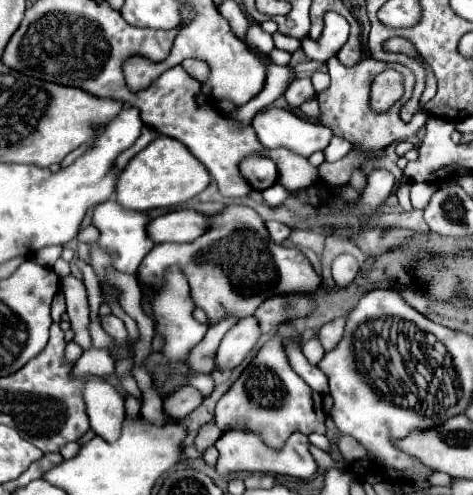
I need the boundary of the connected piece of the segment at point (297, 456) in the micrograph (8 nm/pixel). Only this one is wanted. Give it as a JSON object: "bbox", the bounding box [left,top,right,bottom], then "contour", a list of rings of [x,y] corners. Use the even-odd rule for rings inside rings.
{"bbox":[215,427,317,479],"contour":[[[237,427],[237,429],[225,431],[217,439],[215,447],[219,451],[219,461],[217,461],[219,475],[227,475],[227,473],[235,473],[235,471],[249,471],[249,473],[291,475],[297,479],[309,479],[317,473],[317,463],[315,463],[313,455],[309,453],[309,439],[301,433],[293,433],[287,439],[287,443],[279,451],[275,451],[273,447],[267,447],[263,443],[263,439],[259,439],[259,435],[255,435],[253,431]]]}

